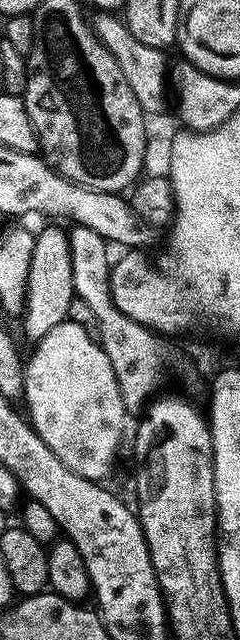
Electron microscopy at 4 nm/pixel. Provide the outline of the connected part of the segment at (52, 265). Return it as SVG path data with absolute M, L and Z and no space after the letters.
M47 227L43 232L38 232L27 278L27 301L21 316L23 331L31 341L44 339L57 324L68 318L71 300L76 298L75 286L71 284L72 277L71 241L65 231L59 227Z

